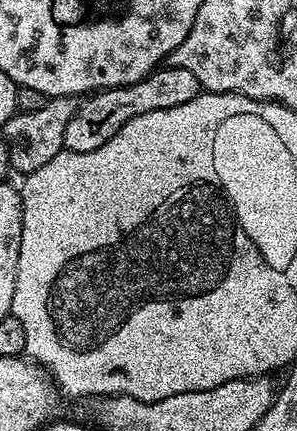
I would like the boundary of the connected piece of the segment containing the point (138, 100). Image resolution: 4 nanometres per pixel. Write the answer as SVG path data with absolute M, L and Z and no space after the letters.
M161 66L142 81L131 83L125 87L109 87L107 91L89 94L77 106L74 117L70 117L70 125L66 125L64 150L74 153L90 153L97 150L98 145L106 145L126 121L134 121L134 117L142 117L142 113L169 111L174 105L186 105L186 101L194 101L194 97L202 94L198 77L190 73L190 69Z

